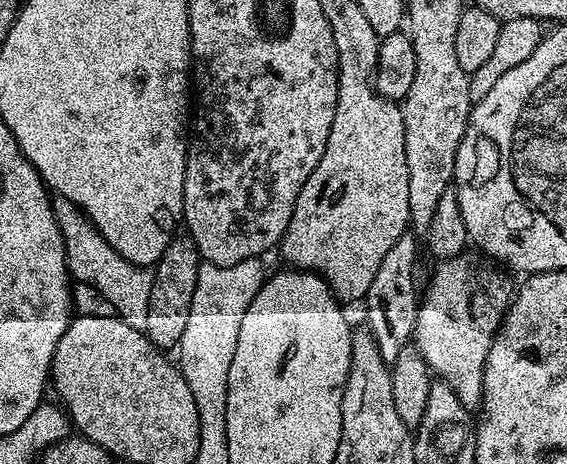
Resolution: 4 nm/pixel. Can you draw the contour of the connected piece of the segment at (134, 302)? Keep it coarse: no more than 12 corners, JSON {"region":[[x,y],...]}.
{"region":[[52,193],[68,275],[145,331],[154,269]]}

